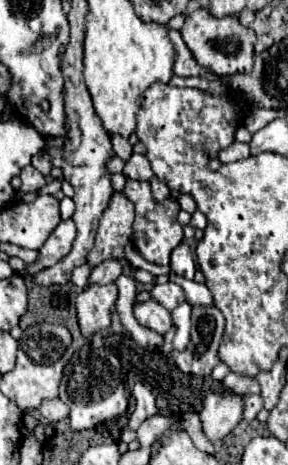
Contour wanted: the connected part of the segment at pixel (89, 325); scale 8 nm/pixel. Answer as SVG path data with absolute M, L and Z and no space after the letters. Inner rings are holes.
M115 284L87 286L77 296L77 320L81 334L91 340L93 334L111 324L111 308L117 300Z

